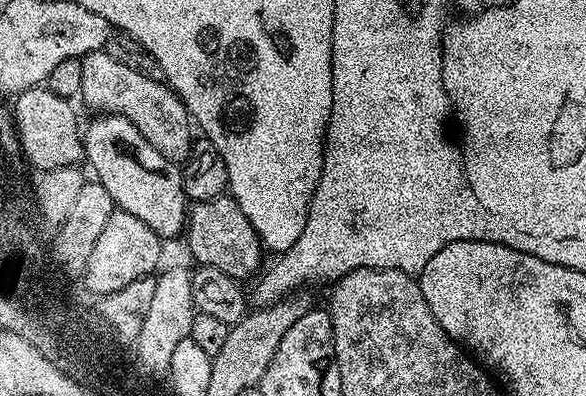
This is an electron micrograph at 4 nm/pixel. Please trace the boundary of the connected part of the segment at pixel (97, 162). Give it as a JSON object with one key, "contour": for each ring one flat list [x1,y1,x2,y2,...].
{"contour":[[104,114,95,116,91,123,86,123,83,135,83,153,86,165,91,165,91,170,97,181,104,186,105,191,112,197,114,205,120,210,137,216,137,220,149,224,153,232,157,232,160,239,168,240,174,234,182,235,187,225,189,213,189,199,183,187,183,171,174,162,170,162,129,120,125,120,116,114]]}

